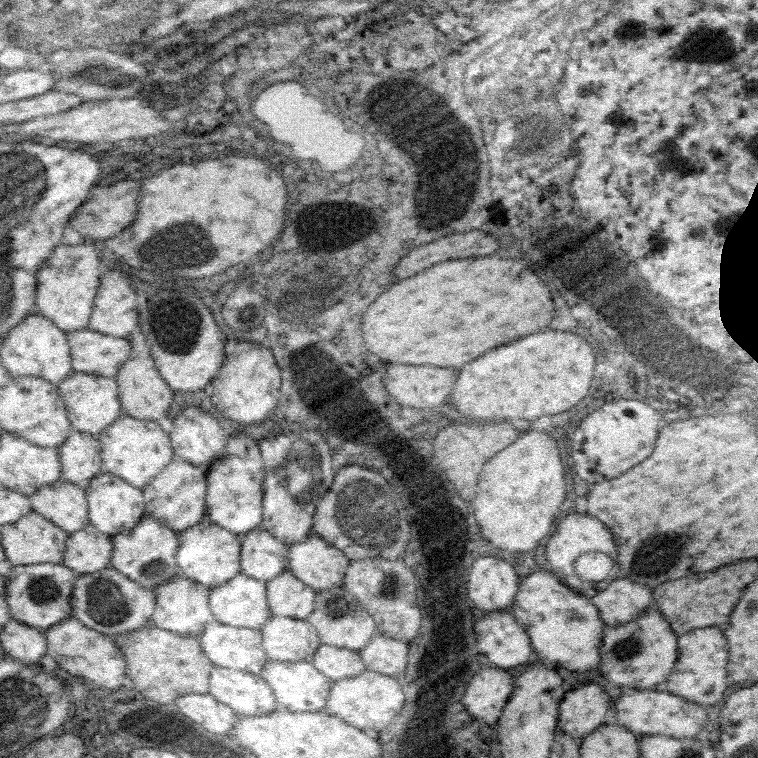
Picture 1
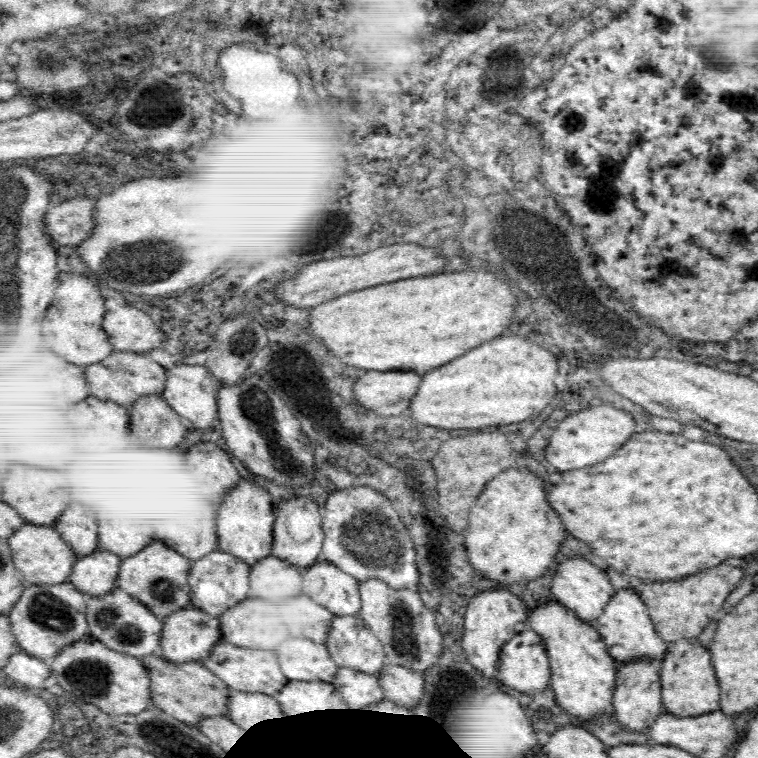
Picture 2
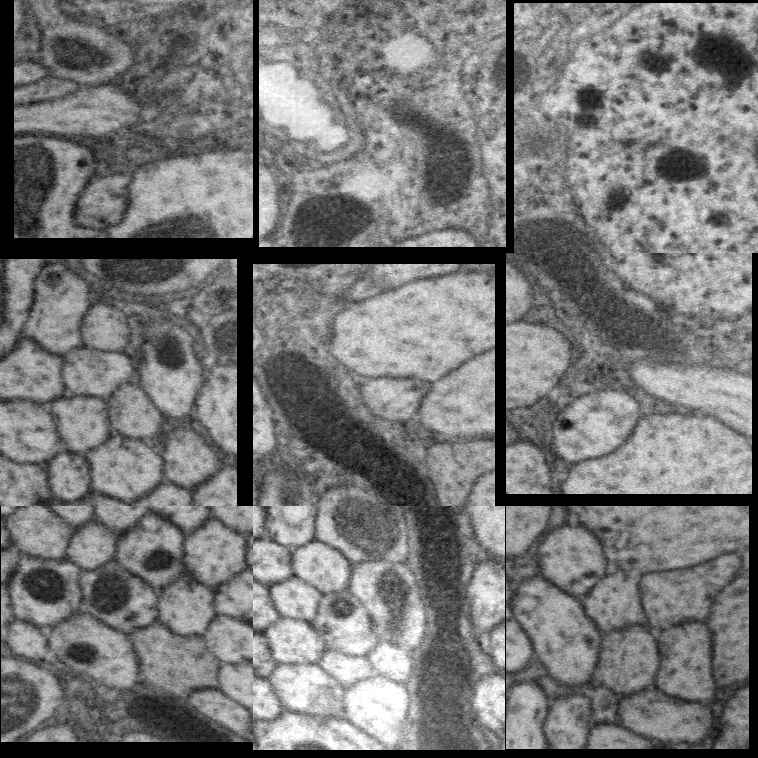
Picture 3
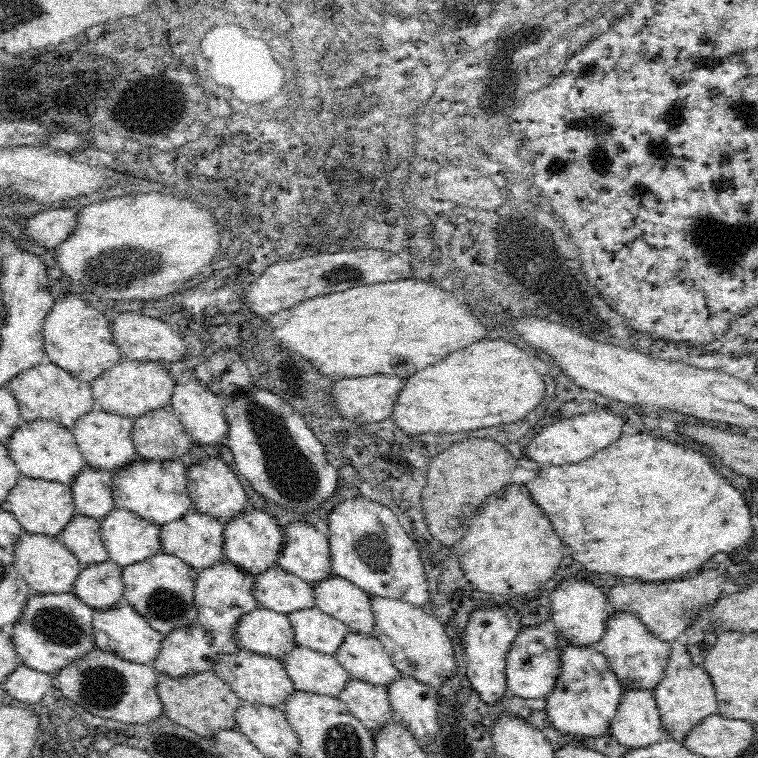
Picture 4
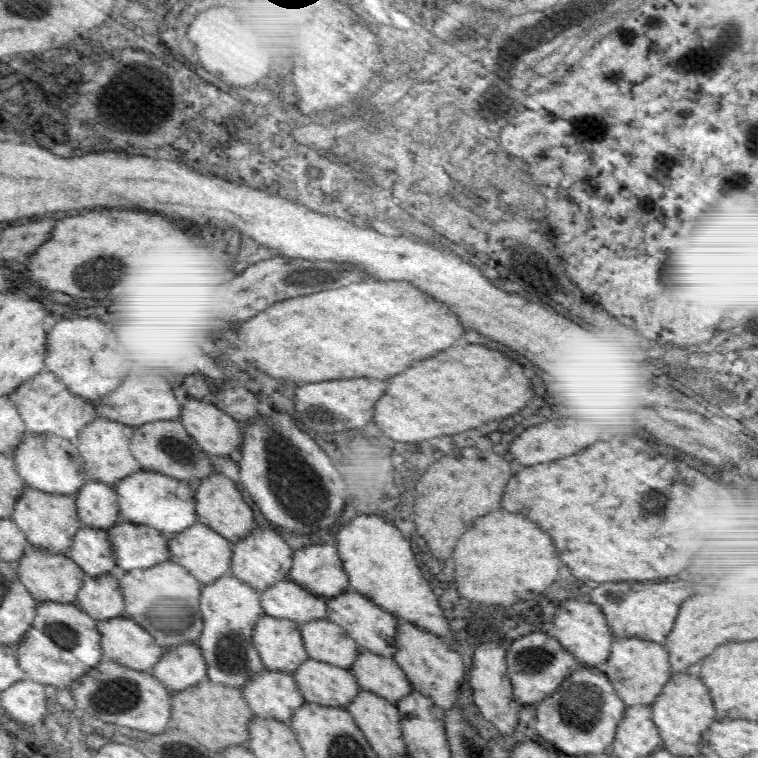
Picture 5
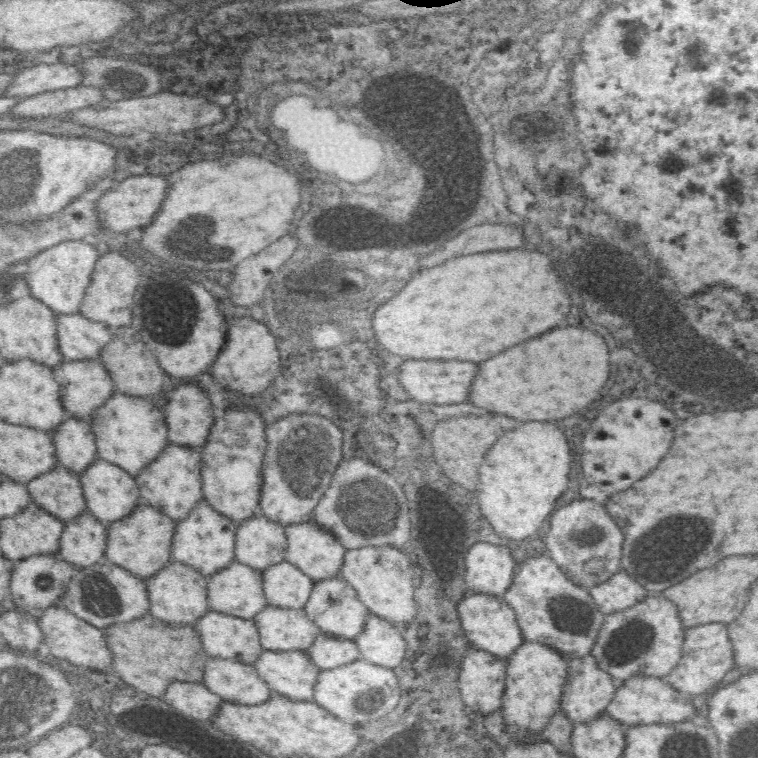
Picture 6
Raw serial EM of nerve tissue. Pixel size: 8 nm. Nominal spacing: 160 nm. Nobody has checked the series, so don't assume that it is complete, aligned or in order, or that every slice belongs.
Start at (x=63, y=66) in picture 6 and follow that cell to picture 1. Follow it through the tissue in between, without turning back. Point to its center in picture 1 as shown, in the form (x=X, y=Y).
(x=22, y=85)

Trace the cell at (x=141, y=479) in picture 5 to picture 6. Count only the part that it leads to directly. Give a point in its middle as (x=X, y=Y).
(x=131, y=432)

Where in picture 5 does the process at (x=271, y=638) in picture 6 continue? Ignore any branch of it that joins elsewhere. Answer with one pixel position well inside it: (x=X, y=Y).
(x=322, y=684)

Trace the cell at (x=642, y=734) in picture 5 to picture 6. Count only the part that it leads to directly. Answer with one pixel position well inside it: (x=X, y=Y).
(x=648, y=641)

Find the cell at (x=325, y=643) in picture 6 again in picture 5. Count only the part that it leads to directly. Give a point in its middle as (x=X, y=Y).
(x=380, y=720)

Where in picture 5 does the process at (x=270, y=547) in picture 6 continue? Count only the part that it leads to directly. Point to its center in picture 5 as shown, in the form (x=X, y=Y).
(x=288, y=600)

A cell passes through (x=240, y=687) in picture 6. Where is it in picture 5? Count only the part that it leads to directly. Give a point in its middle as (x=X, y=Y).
(x=275, y=744)

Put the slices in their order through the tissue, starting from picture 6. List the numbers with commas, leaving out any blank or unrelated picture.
6, 1, 3, 2, 4, 5

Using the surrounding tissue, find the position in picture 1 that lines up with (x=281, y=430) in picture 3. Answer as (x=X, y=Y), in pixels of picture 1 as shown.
(x=292, y=420)

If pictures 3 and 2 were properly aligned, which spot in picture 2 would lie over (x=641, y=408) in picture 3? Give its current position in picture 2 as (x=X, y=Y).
(x=648, y=420)

